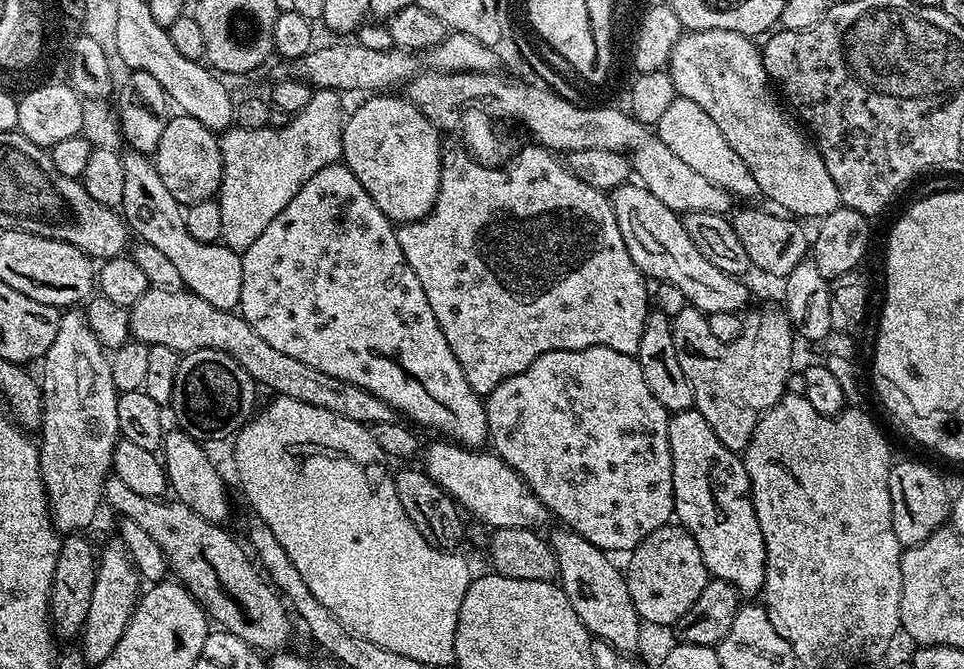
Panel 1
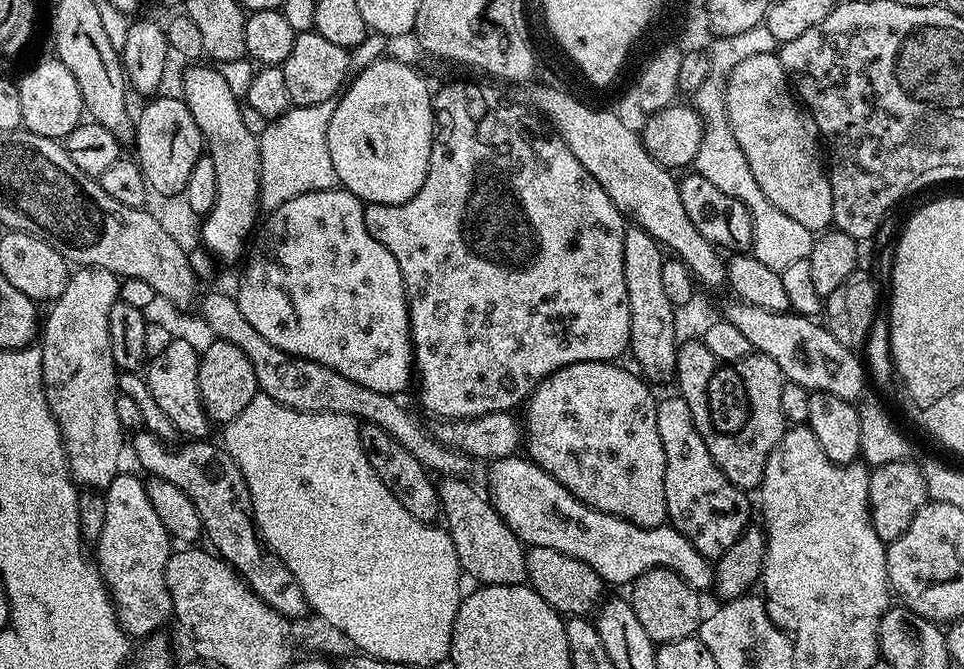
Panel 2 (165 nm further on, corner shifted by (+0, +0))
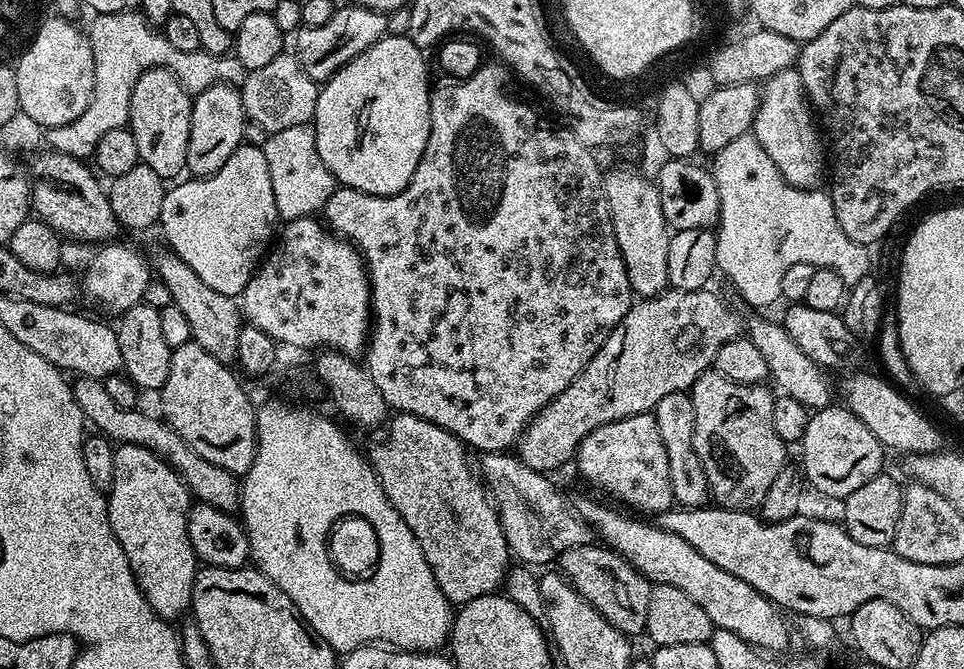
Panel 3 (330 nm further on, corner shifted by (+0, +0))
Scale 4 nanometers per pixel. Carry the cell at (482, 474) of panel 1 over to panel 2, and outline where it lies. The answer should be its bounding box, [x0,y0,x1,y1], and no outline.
[488,455,714,589]

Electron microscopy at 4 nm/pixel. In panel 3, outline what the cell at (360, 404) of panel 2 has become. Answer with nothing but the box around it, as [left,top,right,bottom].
[479,452,592,565]

